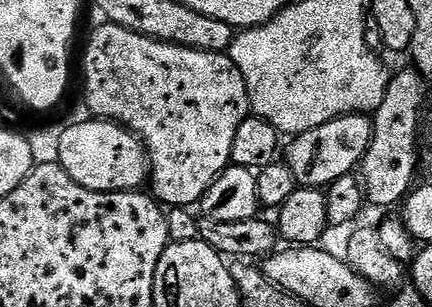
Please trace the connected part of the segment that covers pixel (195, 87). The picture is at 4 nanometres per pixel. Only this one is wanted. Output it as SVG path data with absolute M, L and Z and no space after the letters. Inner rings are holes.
M101 23L101 26L89 37L89 46L85 49L85 105L90 109L94 118L102 121L116 121L124 129L135 134L145 146L145 155L149 159L148 184L153 184L151 193L162 206L165 207L193 207L200 202L201 197L215 183L221 172L231 164L231 143L235 143L235 131L239 131L239 123L250 116L247 83L243 83L243 75L239 67L229 58L228 53L208 53L198 49L188 49L172 45L166 41L156 41L150 37L139 35L135 31L127 31L127 27L119 27L112 23Z

